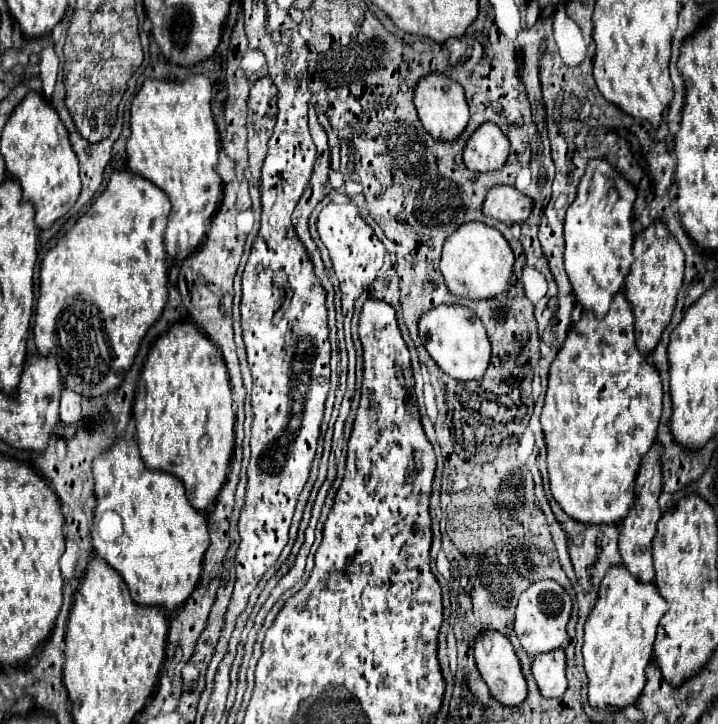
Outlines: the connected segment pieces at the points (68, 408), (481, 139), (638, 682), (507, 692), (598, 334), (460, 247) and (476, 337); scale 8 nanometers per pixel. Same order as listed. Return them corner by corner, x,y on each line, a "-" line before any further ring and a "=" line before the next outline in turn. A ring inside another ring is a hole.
62,388
60,396
60,420
64,424
76,424
82,418
80,414
80,396
76,392
70,392
70,388
=
492,122
482,124
466,144
464,164
476,174
500,172
508,160
508,138
=
622,564
606,572
596,606
584,626
584,670
588,676
588,700
594,708
626,708
640,696
646,678
644,670
652,658
656,628
666,612
666,600
650,584
638,584
=
486,630
478,640
476,640
476,648
474,648
474,658
476,658
476,666
478,672
482,674
484,682
490,688
490,694
496,702
500,702
502,706
508,708
520,708
522,700
526,700
528,696
528,686
520,668
520,660
514,654
514,648
510,644
508,638
504,638
502,634
494,632
494,630
=
620,290
606,316
598,320
584,312
578,324
570,326
566,340
554,358
548,374
548,392
542,410
542,430
548,446
550,490
560,508
584,524
618,524
634,504
634,476
642,456
656,442
656,428
662,414
660,372
638,352
634,338
634,316
624,290
=
468,222
462,224
446,242
440,260
440,272
444,276
444,284
454,298
470,298
470,300
490,300
508,292
510,278
514,270
514,254
504,236
486,224
=
440,306
436,310
430,310
420,318
420,340
432,360
440,366
442,372
452,376
454,380
470,382
480,380
492,362
490,354
490,340
486,336
486,330
482,322
466,308
460,306

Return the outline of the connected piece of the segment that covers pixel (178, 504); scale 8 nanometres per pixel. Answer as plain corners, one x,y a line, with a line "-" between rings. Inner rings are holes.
116,438
110,448
94,458
92,474
96,494
94,552
122,576
136,604
158,604
168,612
178,610
194,592
202,572
202,558
210,546
206,514
190,504
184,484
176,476
144,466
134,438
-
108,510
116,512
124,522
124,532
114,542
100,540
96,532
98,520

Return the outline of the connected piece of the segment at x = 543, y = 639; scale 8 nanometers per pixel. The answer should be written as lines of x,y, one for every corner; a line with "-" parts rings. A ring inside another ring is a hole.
554,580
534,582
526,592
522,592
518,606
516,606
514,630
518,634
518,640
524,648
524,652
534,658
542,652
562,648
568,640
566,626
568,626
570,614
572,614
572,600
560,584
556,584

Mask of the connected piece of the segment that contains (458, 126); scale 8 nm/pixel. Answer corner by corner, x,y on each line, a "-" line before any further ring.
428,74
426,78
422,78
418,82
418,86
416,86
414,104
416,104
418,118
420,118
422,126
424,126
424,130
434,140
442,140
442,142
454,144
454,140
458,140
458,136
464,132
464,128
466,128
466,124
470,120
462,86
456,84
456,82
452,82
444,74

